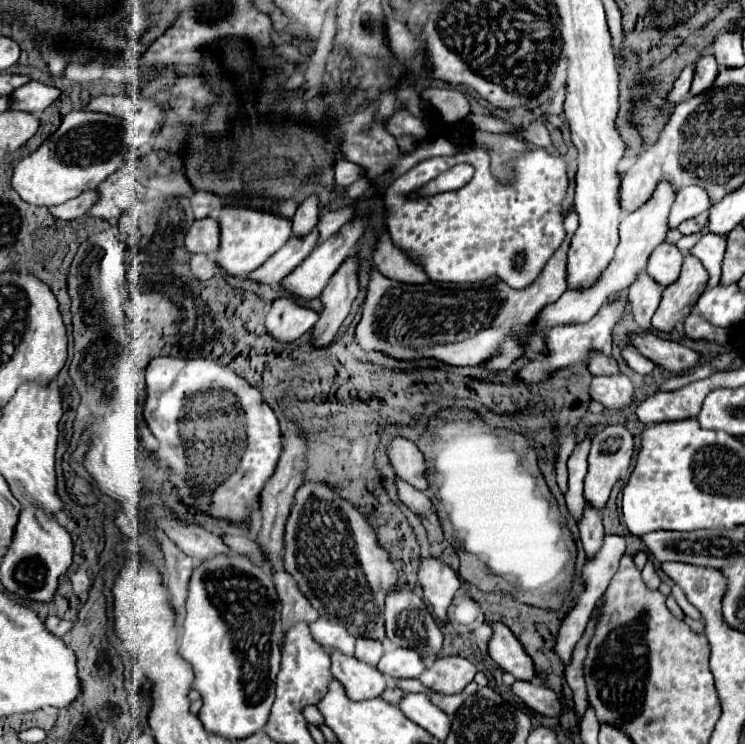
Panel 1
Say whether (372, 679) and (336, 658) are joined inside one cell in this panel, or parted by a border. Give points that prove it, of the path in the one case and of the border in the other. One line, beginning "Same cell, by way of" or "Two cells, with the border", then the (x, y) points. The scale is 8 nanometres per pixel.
Same cell, by way of (350, 665)

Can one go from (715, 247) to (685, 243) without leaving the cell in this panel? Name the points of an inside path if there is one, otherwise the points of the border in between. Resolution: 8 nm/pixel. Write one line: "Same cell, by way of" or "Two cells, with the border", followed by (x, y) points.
Two cells, with the border (689, 252), (697, 244), (697, 241), (699, 241), (699, 239), (703, 237), (703, 235), (707, 235), (707, 233), (710, 232)

